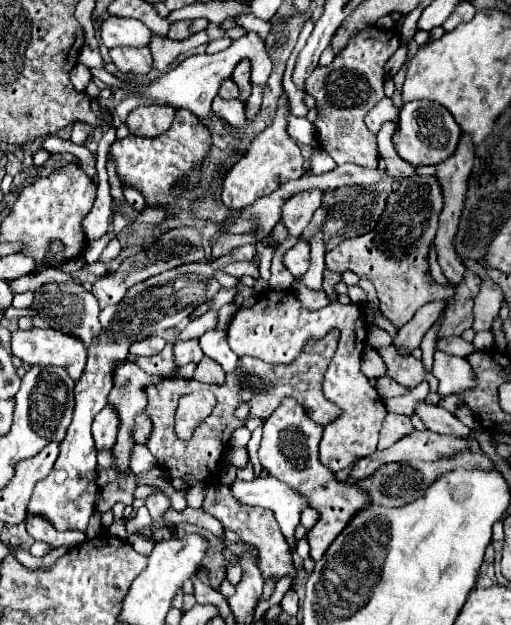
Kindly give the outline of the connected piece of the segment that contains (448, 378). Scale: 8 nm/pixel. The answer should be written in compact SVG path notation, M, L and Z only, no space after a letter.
M435 351L433 375L439 379L439 395L447 397L461 393L475 385L471 365L463 357L455 357L443 351Z

